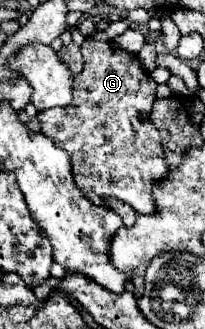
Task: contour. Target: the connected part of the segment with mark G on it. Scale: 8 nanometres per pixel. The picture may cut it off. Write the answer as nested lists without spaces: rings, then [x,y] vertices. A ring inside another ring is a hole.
[[[85,40],[83,42],[83,70],[75,78],[75,104],[71,108],[51,108],[47,112],[39,112],[41,132],[55,140],[55,144],[69,152],[71,172],[75,184],[81,192],[95,192],[97,196],[115,196],[125,204],[133,206],[143,216],[157,214],[157,206],[153,200],[153,186],[163,182],[171,168],[165,162],[161,132],[155,128],[151,120],[151,108],[157,100],[155,96],[155,80],[141,68],[137,54],[117,48],[113,42],[101,40]]]

